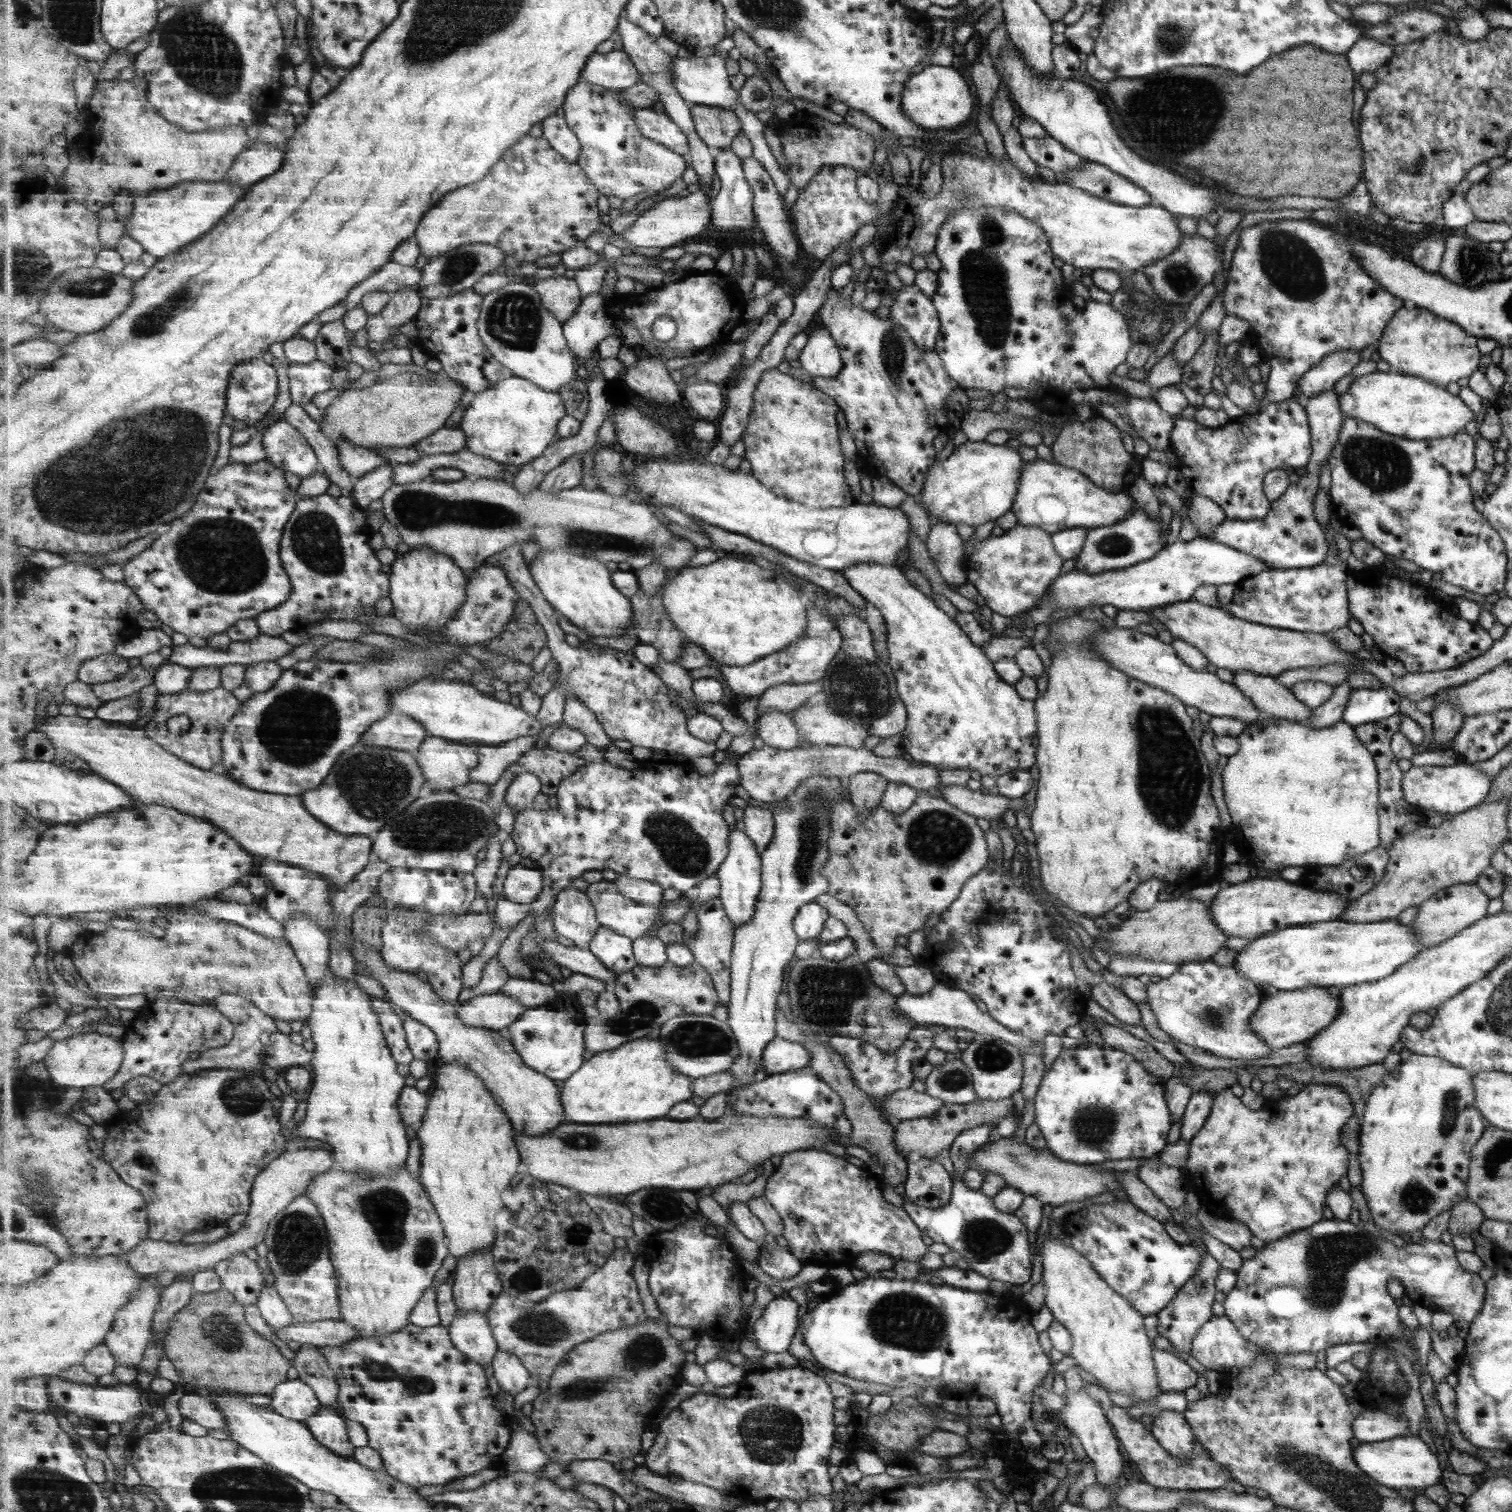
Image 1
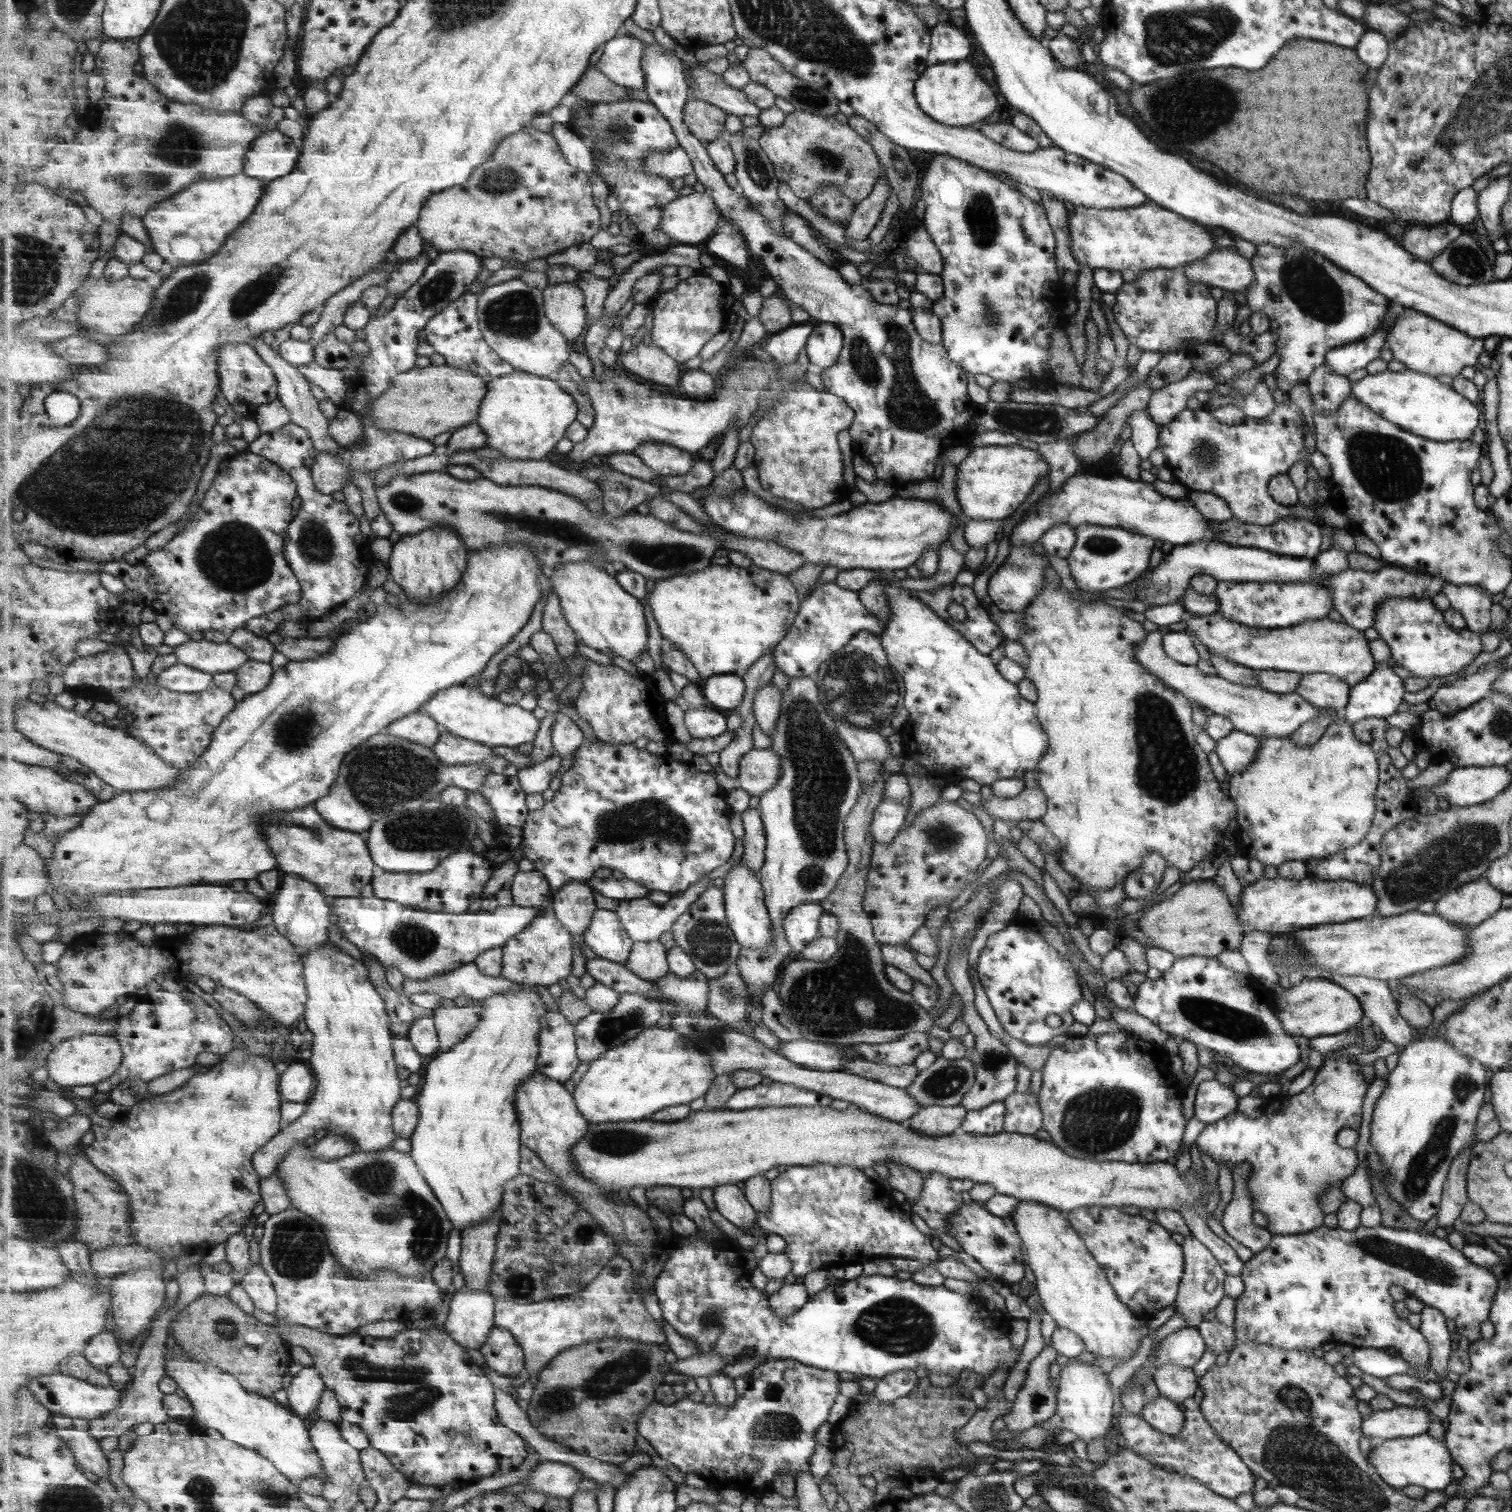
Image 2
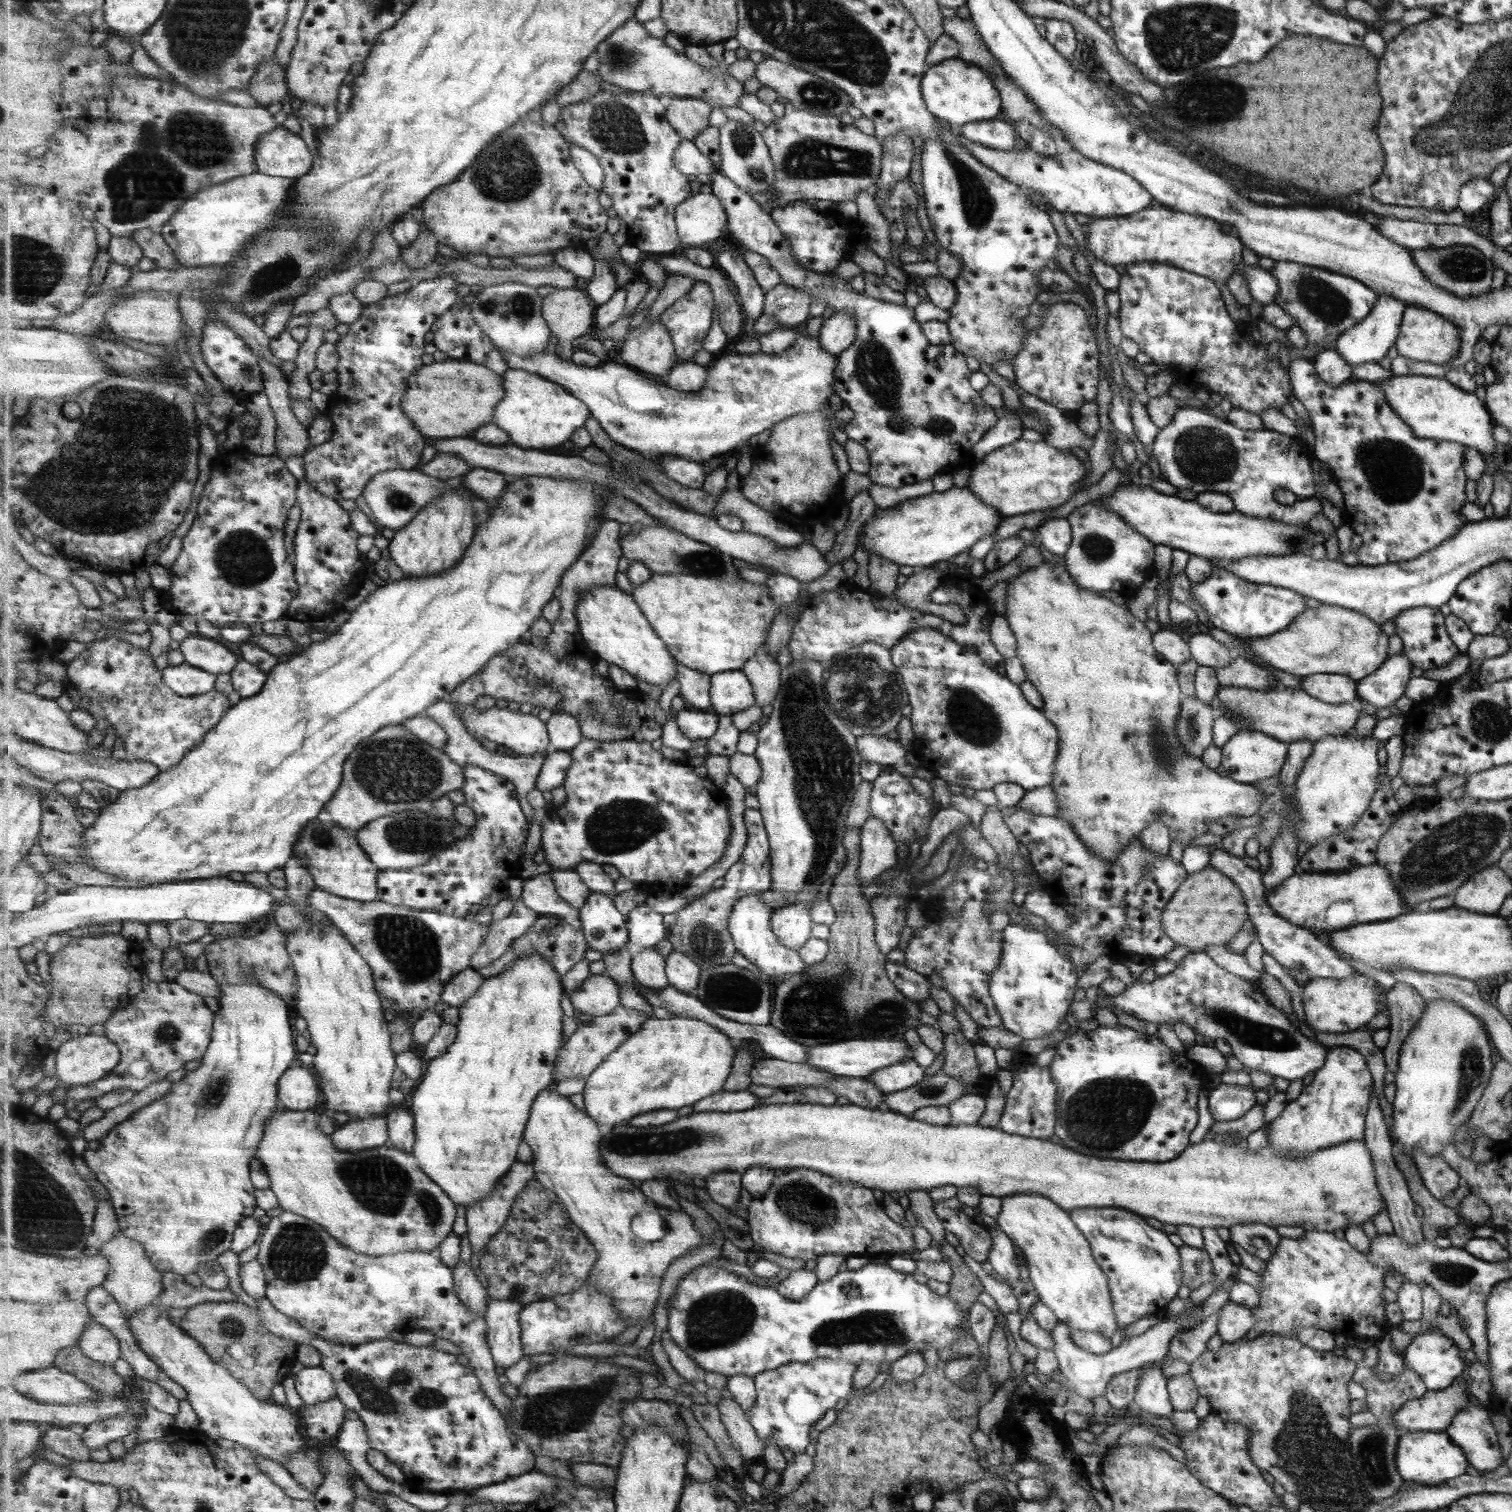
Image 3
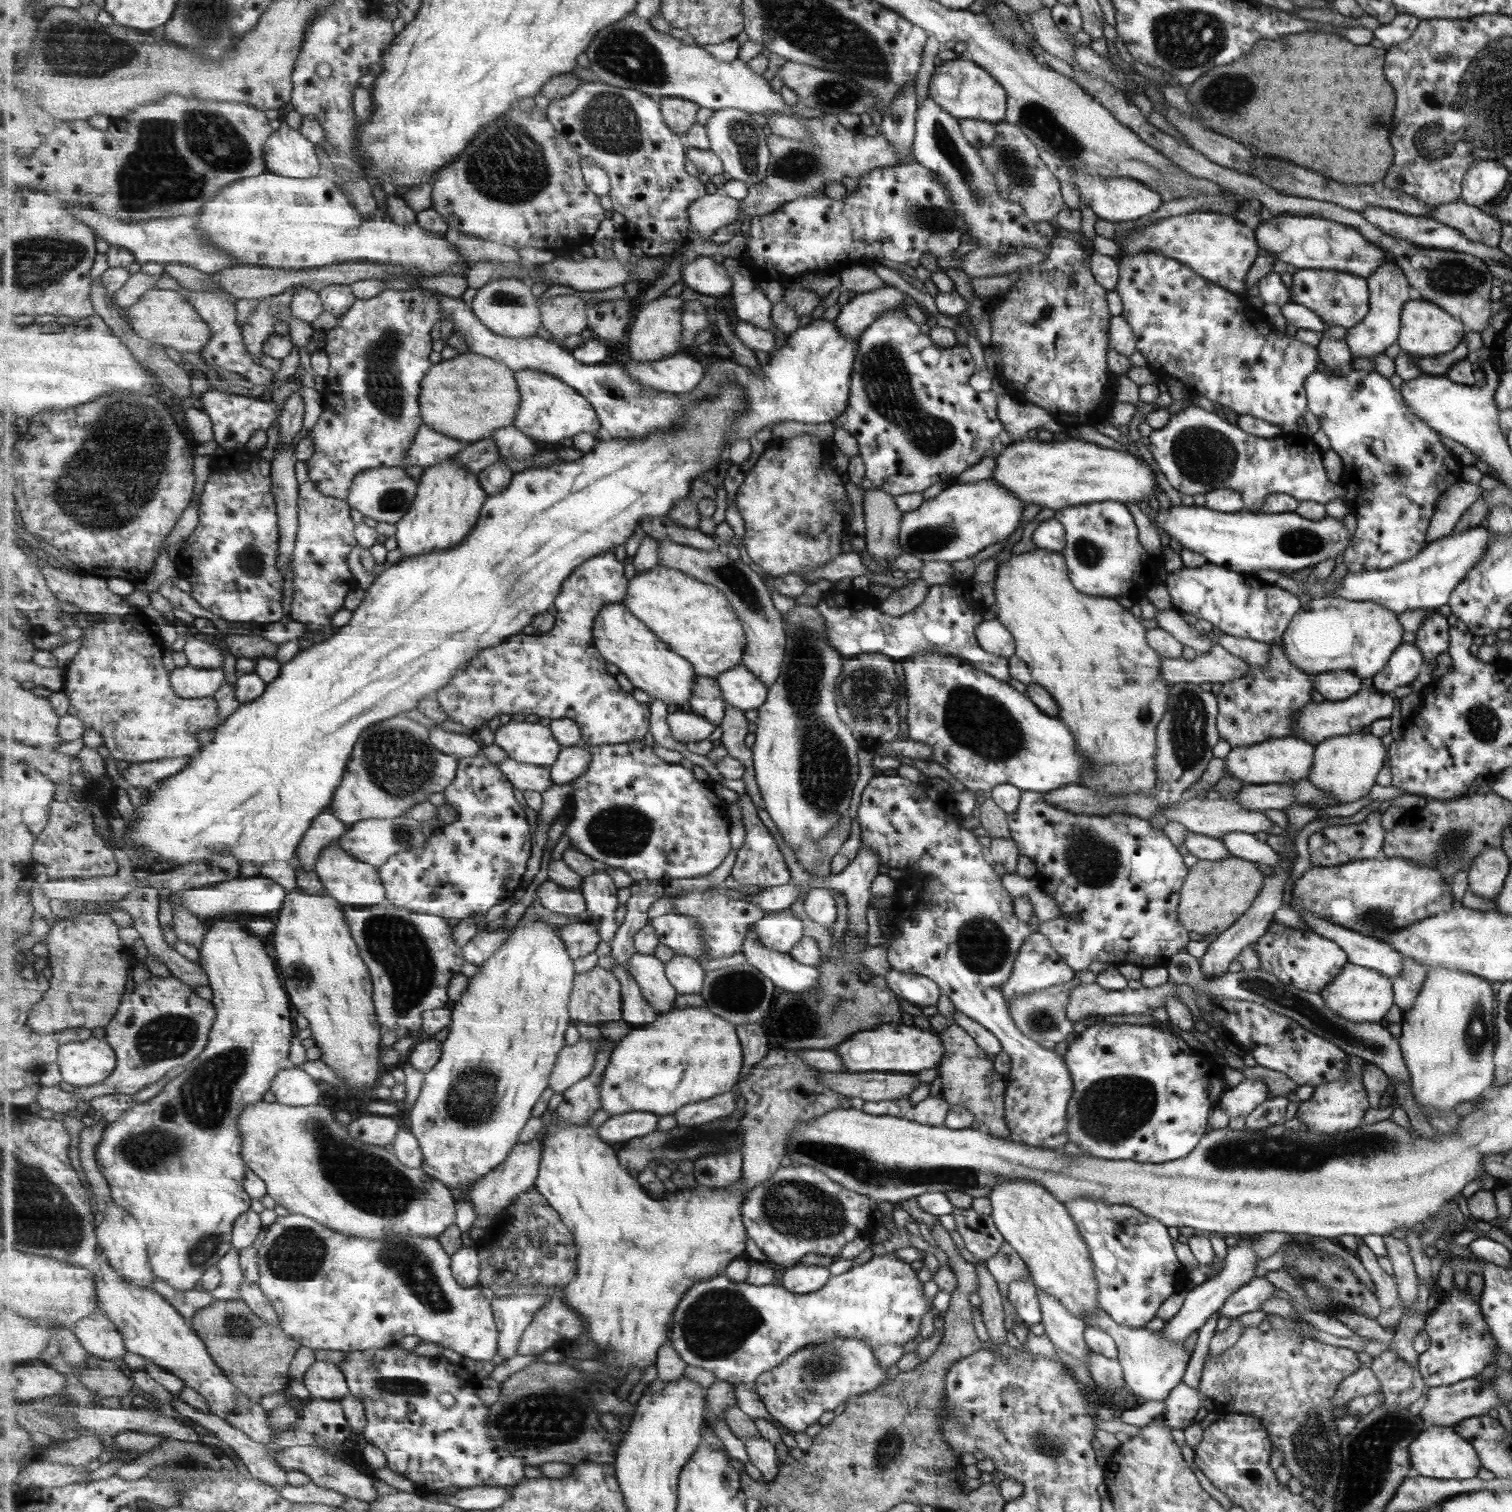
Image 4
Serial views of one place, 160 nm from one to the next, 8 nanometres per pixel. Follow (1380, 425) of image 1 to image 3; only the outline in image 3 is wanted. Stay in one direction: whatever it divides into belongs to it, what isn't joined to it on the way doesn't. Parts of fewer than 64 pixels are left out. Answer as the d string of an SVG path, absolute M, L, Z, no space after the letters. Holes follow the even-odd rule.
M1389 375L1375 383L1382 387L1386 402L1393 407L1395 415L1419 438L1456 442L1467 449L1474 448L1481 454L1485 452L1491 456L1501 456L1502 448L1491 436L1494 420L1491 419L1480 393L1471 394L1445 378L1426 375Z

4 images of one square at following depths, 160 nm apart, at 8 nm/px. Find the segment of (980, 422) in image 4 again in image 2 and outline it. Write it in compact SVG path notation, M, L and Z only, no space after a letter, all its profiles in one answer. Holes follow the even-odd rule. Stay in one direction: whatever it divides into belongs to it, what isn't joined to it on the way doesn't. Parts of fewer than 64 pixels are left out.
M646 44L642 67L647 76L646 94L674 127L674 133L678 135L680 142L679 146L690 154L697 179L714 198L723 214L723 219L731 219L740 226L746 236L750 253L761 258L764 272L783 290L788 300L804 309L813 322L833 324L842 332L844 341L838 362L822 370L820 379L827 392L842 398L843 402L846 402L846 405L854 411L854 421L847 430L852 440L853 453L863 457L873 466L877 480L895 490L905 485L910 486L912 483L923 485L923 482L930 480L933 475L935 458L946 448L962 442L962 434L967 430L969 418L977 414L975 404L967 398L967 392L965 392L967 376L963 369L950 359L946 348L941 343L934 344L923 340L915 331L910 310L901 310L897 305L874 302L865 287L847 284L837 273L837 268L825 266L793 239L775 234L767 224L766 218L754 208L750 208L749 199L741 193L731 178L717 168L715 161L711 158L708 142L697 138L685 122L685 107L688 99L691 98L691 89L685 80L686 66L683 65L681 58L677 58L671 49L661 45ZM882 430L889 430L892 434L892 447L888 452L882 452L878 447L877 436Z

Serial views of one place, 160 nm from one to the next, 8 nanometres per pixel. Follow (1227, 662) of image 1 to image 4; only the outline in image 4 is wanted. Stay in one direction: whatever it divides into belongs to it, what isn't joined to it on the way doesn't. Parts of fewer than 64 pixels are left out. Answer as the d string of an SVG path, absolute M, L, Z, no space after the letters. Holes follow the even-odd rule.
M1333 596L1314 598L1302 604L1287 625L1281 642L1286 657L1306 673L1347 670L1359 678L1371 678L1385 668L1401 642L1401 626L1395 614L1377 602L1353 602Z

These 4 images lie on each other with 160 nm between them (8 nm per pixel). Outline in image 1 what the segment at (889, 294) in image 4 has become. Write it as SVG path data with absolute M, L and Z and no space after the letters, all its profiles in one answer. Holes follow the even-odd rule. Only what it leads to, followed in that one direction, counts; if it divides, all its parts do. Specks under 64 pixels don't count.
M825 329L809 333L807 347L803 350L799 361L802 370L812 379L835 378L842 370L841 352L838 344L830 337L830 332Z

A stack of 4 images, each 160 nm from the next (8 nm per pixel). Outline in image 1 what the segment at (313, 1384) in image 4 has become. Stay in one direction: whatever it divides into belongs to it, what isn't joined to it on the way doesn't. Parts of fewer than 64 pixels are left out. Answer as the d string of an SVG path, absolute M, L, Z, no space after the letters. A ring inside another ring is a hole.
M302 1379L287 1380L275 1388L269 1407L275 1412L306 1423L319 1412L322 1403L313 1387Z

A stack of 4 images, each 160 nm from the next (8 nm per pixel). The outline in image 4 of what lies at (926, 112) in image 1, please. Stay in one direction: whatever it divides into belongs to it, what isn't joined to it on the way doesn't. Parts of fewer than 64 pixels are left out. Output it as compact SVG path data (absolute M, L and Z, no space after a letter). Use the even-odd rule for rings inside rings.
M965 56L941 61L934 67L934 73L928 85L928 97L933 98L947 114L958 120L967 118L985 122L999 123L1005 110L1004 87L997 82L987 71L979 67Z

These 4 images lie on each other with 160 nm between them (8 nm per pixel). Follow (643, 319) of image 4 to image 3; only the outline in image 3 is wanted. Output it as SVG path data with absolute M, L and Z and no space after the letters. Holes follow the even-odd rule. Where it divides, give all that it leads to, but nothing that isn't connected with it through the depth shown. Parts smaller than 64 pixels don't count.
M661 317L654 322L644 320L635 330L628 333L628 338L622 348L621 359L630 368L640 370L649 376L663 379L671 374L671 371L678 365L679 360L673 337L666 324L661 323Z

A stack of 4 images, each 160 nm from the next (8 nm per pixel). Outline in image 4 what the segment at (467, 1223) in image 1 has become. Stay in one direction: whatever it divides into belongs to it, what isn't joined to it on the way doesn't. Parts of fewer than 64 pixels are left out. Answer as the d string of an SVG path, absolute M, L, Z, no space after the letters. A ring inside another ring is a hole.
M542 920L535 922L521 922L513 931L511 938L498 950L498 953L488 960L481 967L480 973L471 978L467 992L461 1000L455 1002L452 1012L452 1024L449 1026L448 1036L443 1042L443 1056L439 1062L426 1074L422 1091L415 1104L409 1110L410 1129L419 1139L421 1150L424 1154L422 1169L426 1170L434 1179L439 1179L447 1186L460 1189L464 1186L472 1186L481 1178L485 1178L490 1172L505 1162L511 1151L520 1142L520 1137L526 1124L532 1117L535 1104L541 1100L541 1094L550 1086L550 1078L560 1052L565 1048L565 1032L569 1025L573 1024L570 1017L571 993L574 992L574 980L577 976L575 972L575 960L571 958L570 951L567 950L566 943L558 935L558 927Z

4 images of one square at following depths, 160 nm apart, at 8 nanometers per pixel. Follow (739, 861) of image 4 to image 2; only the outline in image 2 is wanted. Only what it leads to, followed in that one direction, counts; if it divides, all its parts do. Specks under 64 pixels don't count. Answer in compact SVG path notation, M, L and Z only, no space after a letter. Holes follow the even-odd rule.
M759 809L747 810L741 814L744 822L744 851L741 863L745 863L757 874L766 861L767 836ZM712 885L704 891L691 910L677 919L671 931L676 936L677 945L693 957L697 970L706 974L708 979L721 978L734 970L743 946L731 930L726 915L725 891Z

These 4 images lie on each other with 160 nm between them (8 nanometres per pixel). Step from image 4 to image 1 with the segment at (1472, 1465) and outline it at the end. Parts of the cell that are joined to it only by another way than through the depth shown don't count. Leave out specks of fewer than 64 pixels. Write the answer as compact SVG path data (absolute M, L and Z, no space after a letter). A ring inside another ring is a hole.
M1411 1434L1379 1442L1359 1443L1353 1448L1353 1459L1358 1469L1370 1480L1395 1491L1433 1486L1441 1476L1441 1469L1435 1455L1419 1437L1413 1437Z

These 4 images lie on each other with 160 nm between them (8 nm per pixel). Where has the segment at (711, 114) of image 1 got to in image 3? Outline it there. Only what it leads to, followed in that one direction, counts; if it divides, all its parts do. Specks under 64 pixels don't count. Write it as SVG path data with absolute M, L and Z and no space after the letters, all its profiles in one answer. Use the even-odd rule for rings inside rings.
M671 97L667 100L667 118L683 139L695 141L711 126L713 105L701 99Z

